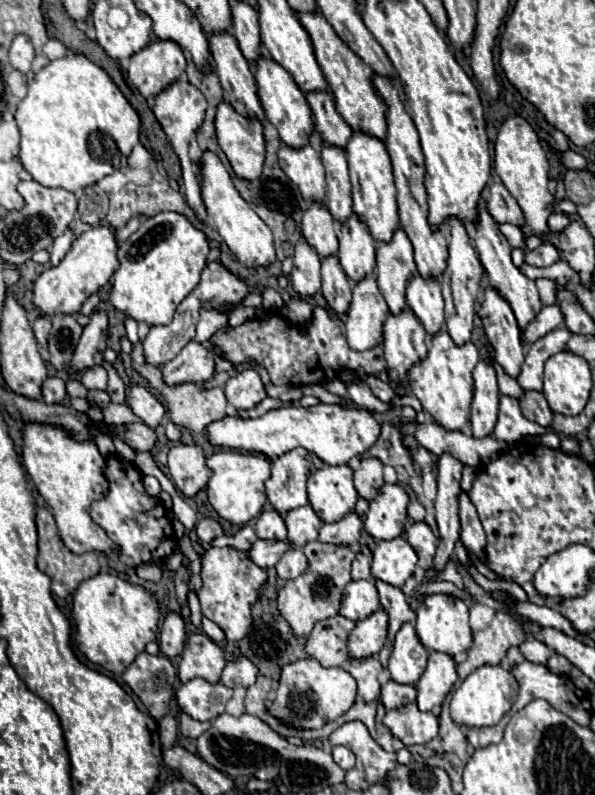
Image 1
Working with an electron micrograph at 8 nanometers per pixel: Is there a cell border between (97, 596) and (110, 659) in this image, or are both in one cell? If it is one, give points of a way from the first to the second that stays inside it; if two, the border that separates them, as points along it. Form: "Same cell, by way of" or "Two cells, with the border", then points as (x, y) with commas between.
Same cell, by way of (99, 628)

